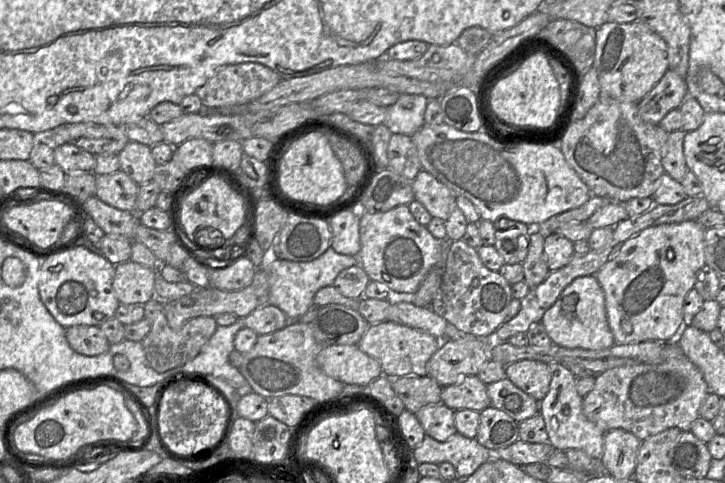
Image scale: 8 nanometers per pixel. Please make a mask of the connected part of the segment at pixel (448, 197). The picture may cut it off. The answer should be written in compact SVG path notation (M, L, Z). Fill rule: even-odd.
M420 170L412 181L414 199L420 202L432 217L446 221L456 207L454 193L425 170Z

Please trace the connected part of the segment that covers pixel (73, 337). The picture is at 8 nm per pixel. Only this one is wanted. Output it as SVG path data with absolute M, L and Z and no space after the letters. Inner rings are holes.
M74 325L65 329L70 347L79 354L97 356L110 348L111 344L99 326Z

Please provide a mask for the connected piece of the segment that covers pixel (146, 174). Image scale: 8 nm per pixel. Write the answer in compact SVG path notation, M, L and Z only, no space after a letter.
M129 141L118 153L118 157L120 170L138 185L144 185L153 179L158 165L148 145Z

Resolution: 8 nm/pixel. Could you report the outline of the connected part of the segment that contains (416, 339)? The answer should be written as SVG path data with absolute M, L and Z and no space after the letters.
M382 321L368 326L358 346L380 364L382 375L393 379L408 375L427 376L427 363L440 344L441 340L429 333L392 321Z

